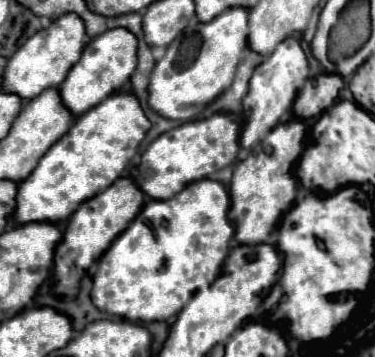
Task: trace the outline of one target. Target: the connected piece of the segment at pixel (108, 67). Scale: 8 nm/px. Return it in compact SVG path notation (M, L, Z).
M123 27L109 29L107 33L93 37L83 49L81 59L71 67L67 79L59 89L63 105L69 107L73 115L85 113L87 109L103 101L109 93L121 89L131 79L135 67L137 67L137 37L129 29Z

